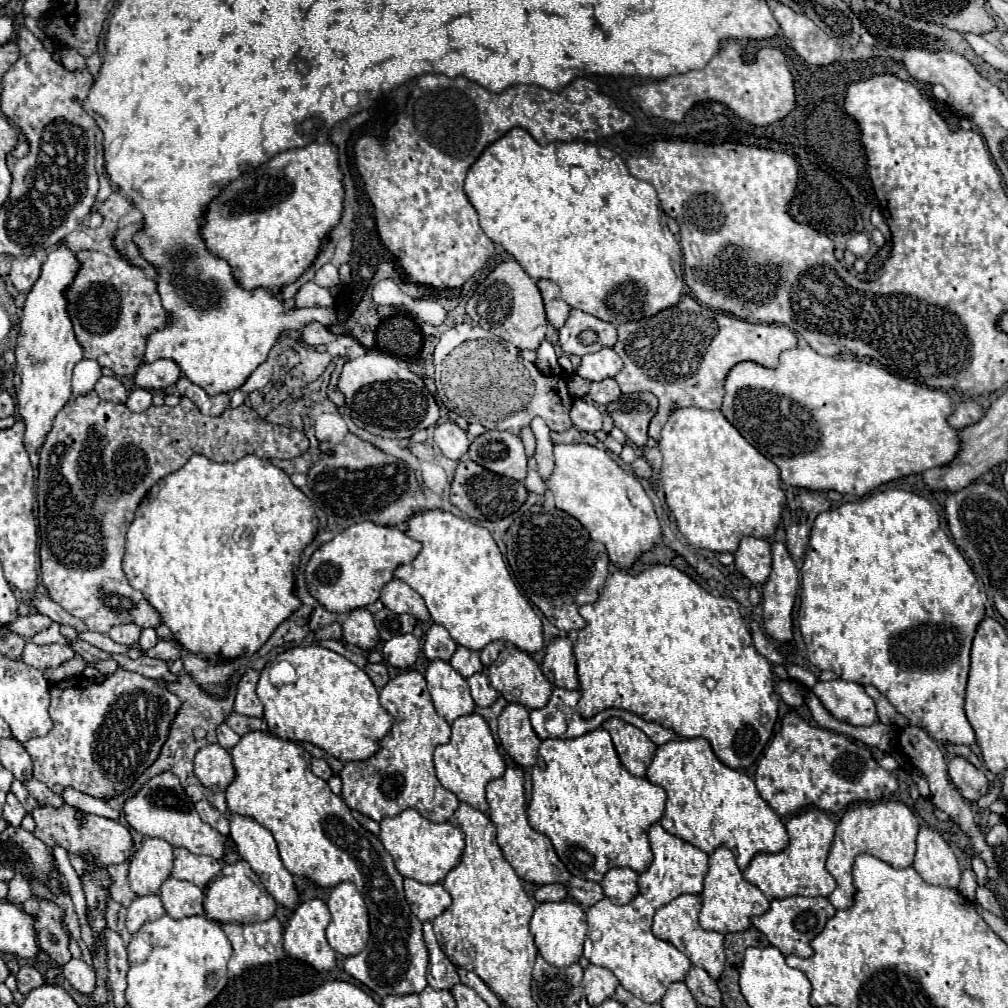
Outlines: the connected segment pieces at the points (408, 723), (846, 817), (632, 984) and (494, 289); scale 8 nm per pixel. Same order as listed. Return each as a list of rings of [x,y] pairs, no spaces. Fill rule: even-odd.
[[[406,670],[394,676],[380,690],[380,704],[394,716],[392,730],[380,740],[380,748],[368,760],[346,762],[340,770],[342,800],[348,808],[380,822],[386,816],[396,816],[406,808],[418,810],[432,822],[446,822],[458,808],[456,794],[440,786],[432,754],[438,744],[448,742],[450,724],[436,714],[426,680],[416,670]]]
[[[860,802],[852,804],[842,812],[842,818],[836,826],[834,840],[830,844],[826,870],[836,880],[836,890],[828,896],[832,906],[836,910],[852,906],[854,898],[854,886],[852,886],[852,862],[860,852],[872,854],[884,862],[888,862],[894,868],[906,868],[912,866],[914,852],[916,852],[916,834],[920,828],[920,820],[912,814],[912,810],[902,802]]]
[[[642,894],[634,896],[622,906],[616,906],[604,898],[586,911],[588,934],[584,941],[583,956],[596,966],[612,970],[620,984],[644,1002],[660,1002],[668,986],[672,982],[684,980],[690,968],[690,960],[674,944],[652,934],[652,916],[654,906]]]
[[[504,260],[498,264],[484,282],[476,288],[472,298],[466,304],[466,314],[484,330],[496,334],[498,338],[514,344],[516,348],[536,350],[546,334],[546,314],[540,290],[536,282],[524,272],[516,260]]]

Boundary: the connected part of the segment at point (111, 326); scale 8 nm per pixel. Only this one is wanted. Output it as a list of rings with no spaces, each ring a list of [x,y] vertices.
[[[82,250],[76,258],[80,270],[66,288],[66,310],[84,358],[96,360],[116,376],[130,376],[144,360],[146,336],[166,326],[166,312],[156,294],[156,282],[148,280],[142,270],[132,268],[120,254],[108,256]]]

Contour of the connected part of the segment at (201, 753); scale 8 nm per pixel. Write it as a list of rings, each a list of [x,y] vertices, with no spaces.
[[[220,744],[200,748],[194,758],[194,774],[202,786],[214,792],[224,792],[234,778],[234,766],[228,750],[224,750]]]

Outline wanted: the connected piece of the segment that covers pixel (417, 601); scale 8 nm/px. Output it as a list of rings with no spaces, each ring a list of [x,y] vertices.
[[[390,580],[388,584],[384,584],[382,592],[380,592],[380,602],[390,608],[396,614],[412,614],[418,620],[430,620],[428,608],[424,606],[424,600],[420,598],[420,594],[416,594],[406,582],[402,580]]]

